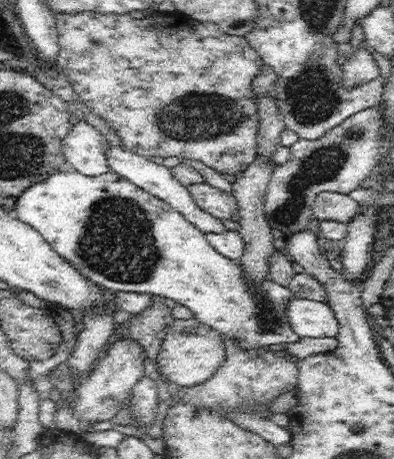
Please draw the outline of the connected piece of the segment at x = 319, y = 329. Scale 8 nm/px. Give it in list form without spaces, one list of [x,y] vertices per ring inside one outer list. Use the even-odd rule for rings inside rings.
[[[292,296],[286,316],[289,316],[292,331],[300,338],[336,337],[339,333],[336,314],[324,302]]]

